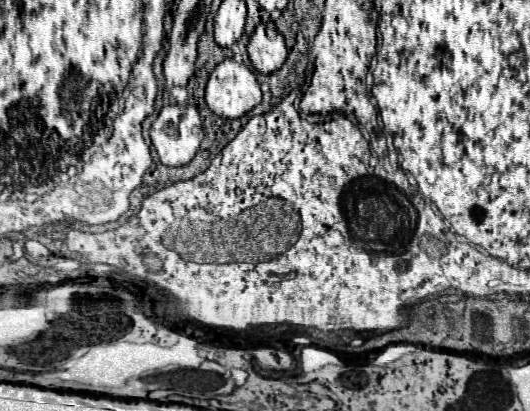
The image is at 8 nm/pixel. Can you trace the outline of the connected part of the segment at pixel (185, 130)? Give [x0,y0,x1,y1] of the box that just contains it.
[149,106,205,168]

